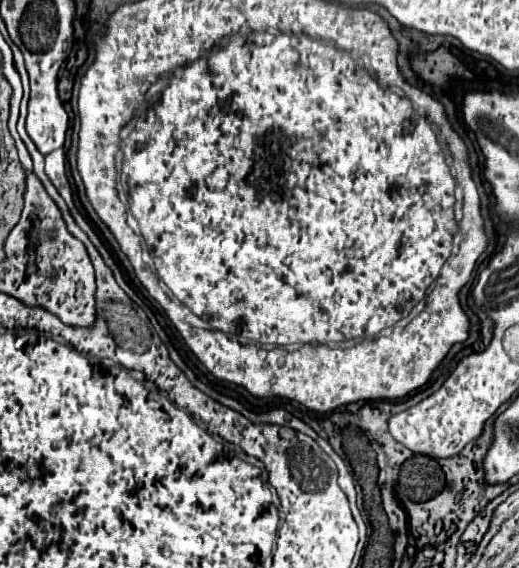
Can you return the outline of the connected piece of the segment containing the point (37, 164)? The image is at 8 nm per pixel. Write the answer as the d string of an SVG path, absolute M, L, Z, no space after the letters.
M24 134L24 138L26 138L26 140L22 140L22 142L26 142L26 148L28 148L28 152L30 152L30 156L32 156L32 162L34 162L34 174L38 176L38 180L42 180L42 174L44 174L44 156L38 154L38 150L36 150L36 146L30 142L28 134Z

